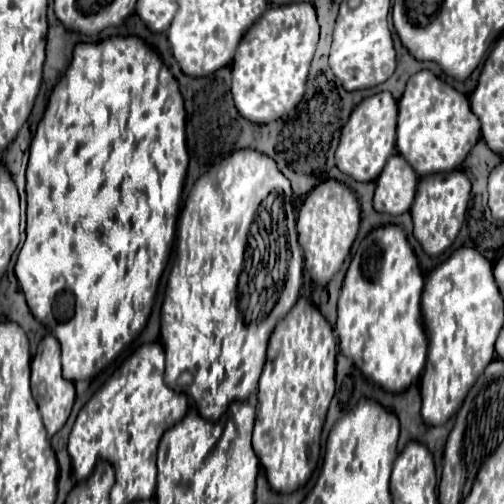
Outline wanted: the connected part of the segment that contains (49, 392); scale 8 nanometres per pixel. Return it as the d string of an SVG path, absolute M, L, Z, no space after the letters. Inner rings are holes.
M46 335L40 341L40 345L36 349L36 355L32 359L32 397L38 403L44 427L48 431L48 437L52 437L66 423L66 419L72 411L72 405L74 405L74 383L66 381L62 377L62 371L60 371L60 343L52 335Z

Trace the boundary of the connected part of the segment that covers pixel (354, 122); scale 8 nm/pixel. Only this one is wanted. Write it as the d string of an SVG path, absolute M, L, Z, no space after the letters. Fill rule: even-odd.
M376 93L366 99L362 99L354 111L350 113L348 123L342 127L340 143L336 149L336 167L354 177L356 181L374 181L382 167L386 165L388 157L394 153L396 145L396 99L388 93Z

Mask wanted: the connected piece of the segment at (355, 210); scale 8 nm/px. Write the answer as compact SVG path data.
M326 179L316 185L298 211L298 237L304 251L304 267L318 285L326 285L350 253L360 225L360 205L356 195L340 181Z

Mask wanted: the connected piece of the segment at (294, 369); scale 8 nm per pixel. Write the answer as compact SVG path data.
M304 297L276 323L270 335L266 365L258 383L258 417L252 443L274 491L292 493L310 479L318 465L320 433L336 389L336 355L330 323L322 317L318 307Z

